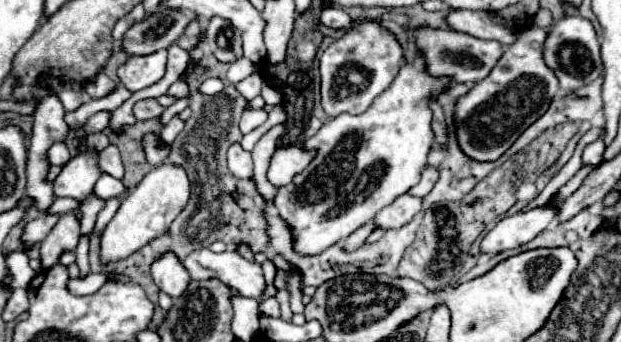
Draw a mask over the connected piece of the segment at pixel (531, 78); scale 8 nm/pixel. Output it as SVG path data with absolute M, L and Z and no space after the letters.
M542 27L522 29L518 43L512 43L504 51L492 73L456 103L458 143L470 159L496 161L548 109L552 97L558 93L558 79L544 63L546 37L548 31Z

